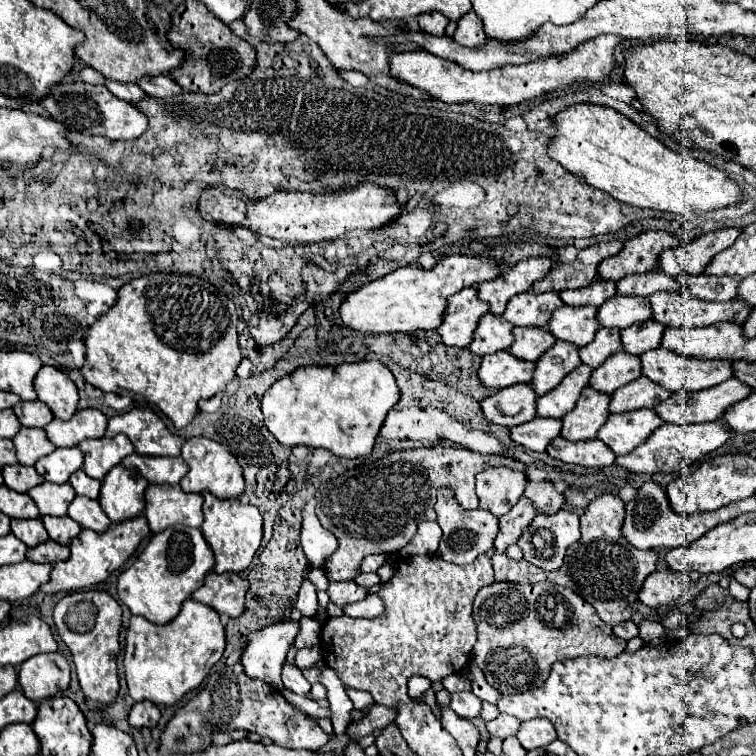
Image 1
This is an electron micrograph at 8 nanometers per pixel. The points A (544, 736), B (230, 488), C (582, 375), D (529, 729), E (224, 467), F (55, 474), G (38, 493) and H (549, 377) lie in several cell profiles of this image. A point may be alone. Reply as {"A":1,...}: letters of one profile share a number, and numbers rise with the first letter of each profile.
{"A":1,"B":2,"C":3,"D":1,"E":2,"F":4,"G":5,"H":6}

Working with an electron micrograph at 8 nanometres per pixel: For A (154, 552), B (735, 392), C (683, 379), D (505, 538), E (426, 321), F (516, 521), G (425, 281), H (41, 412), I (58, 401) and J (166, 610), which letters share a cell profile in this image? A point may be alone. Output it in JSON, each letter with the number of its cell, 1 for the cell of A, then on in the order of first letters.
{"A":1,"B":2,"C":3,"D":4,"E":5,"F":4,"G":5,"H":6,"I":7,"J":1}

